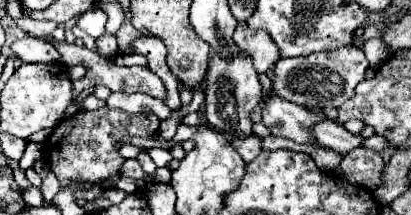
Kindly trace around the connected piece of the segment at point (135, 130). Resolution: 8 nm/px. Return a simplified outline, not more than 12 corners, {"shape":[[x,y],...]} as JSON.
{"shape":[[107,106],[55,126],[45,160],[61,186],[117,174],[123,138],[155,136],[157,116]]}

